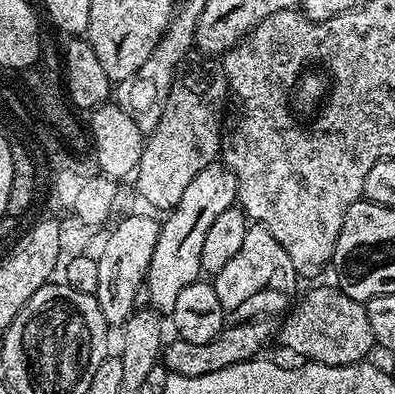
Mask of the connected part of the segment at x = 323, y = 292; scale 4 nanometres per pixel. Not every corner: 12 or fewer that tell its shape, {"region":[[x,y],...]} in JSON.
{"region":[[317,287],[277,339],[308,362],[362,362],[375,342],[367,308]]}

